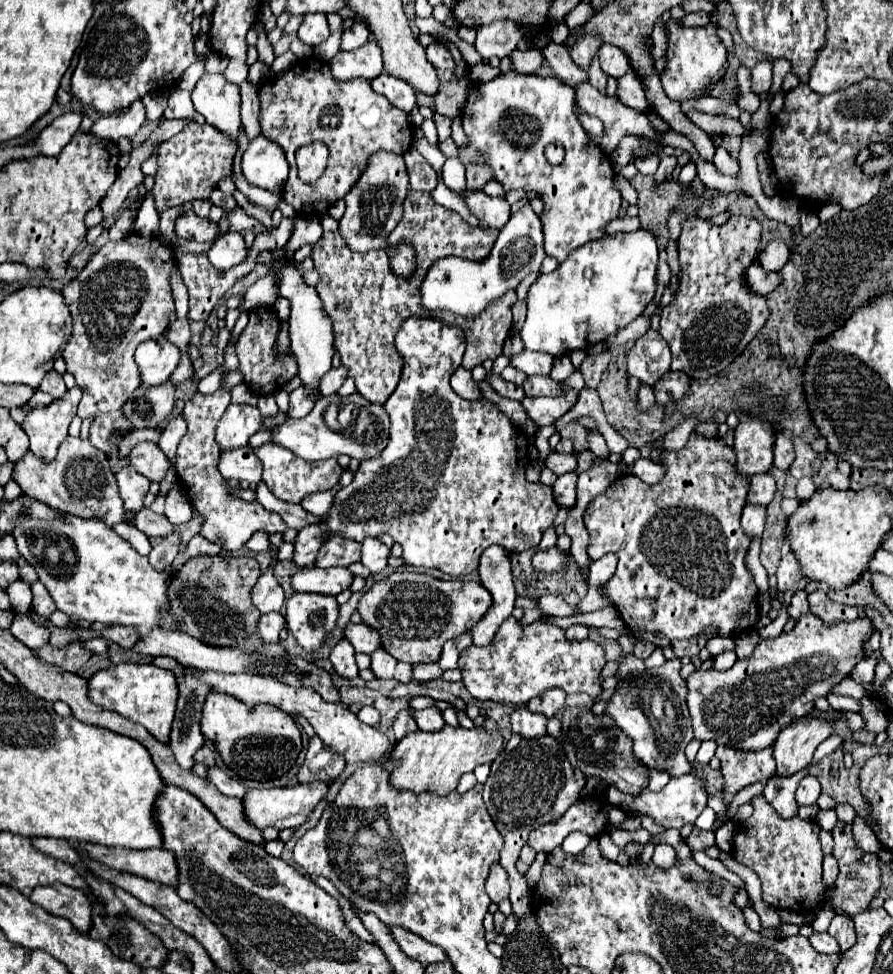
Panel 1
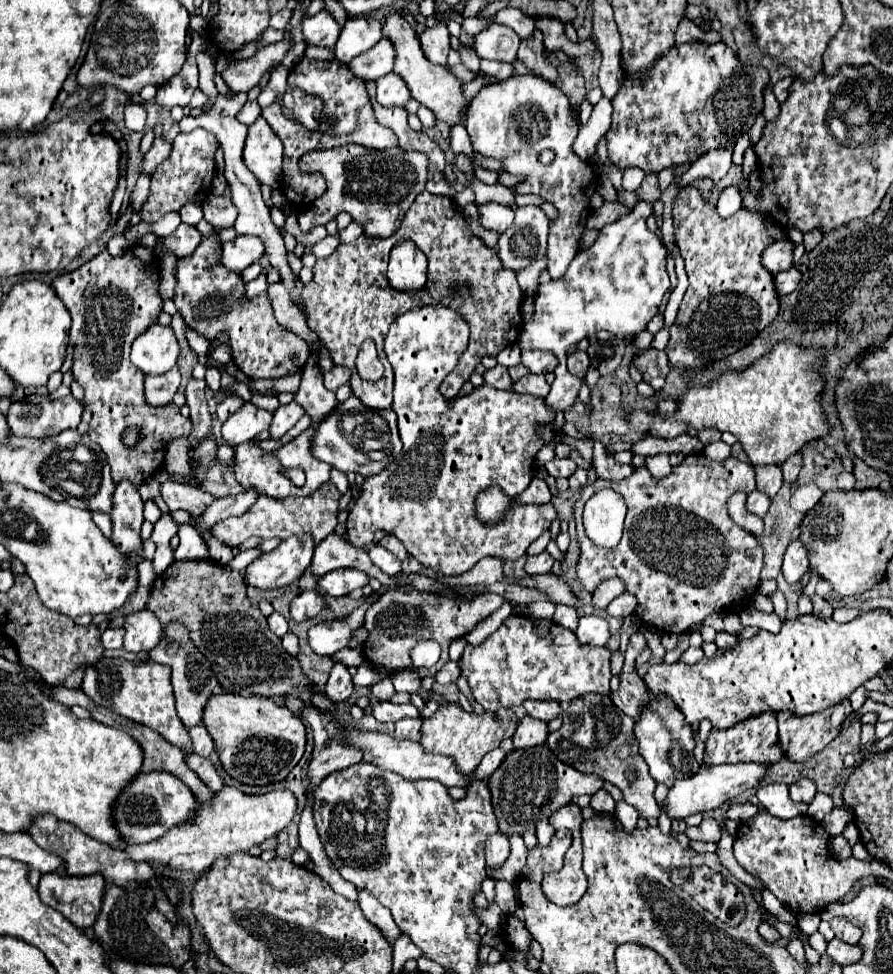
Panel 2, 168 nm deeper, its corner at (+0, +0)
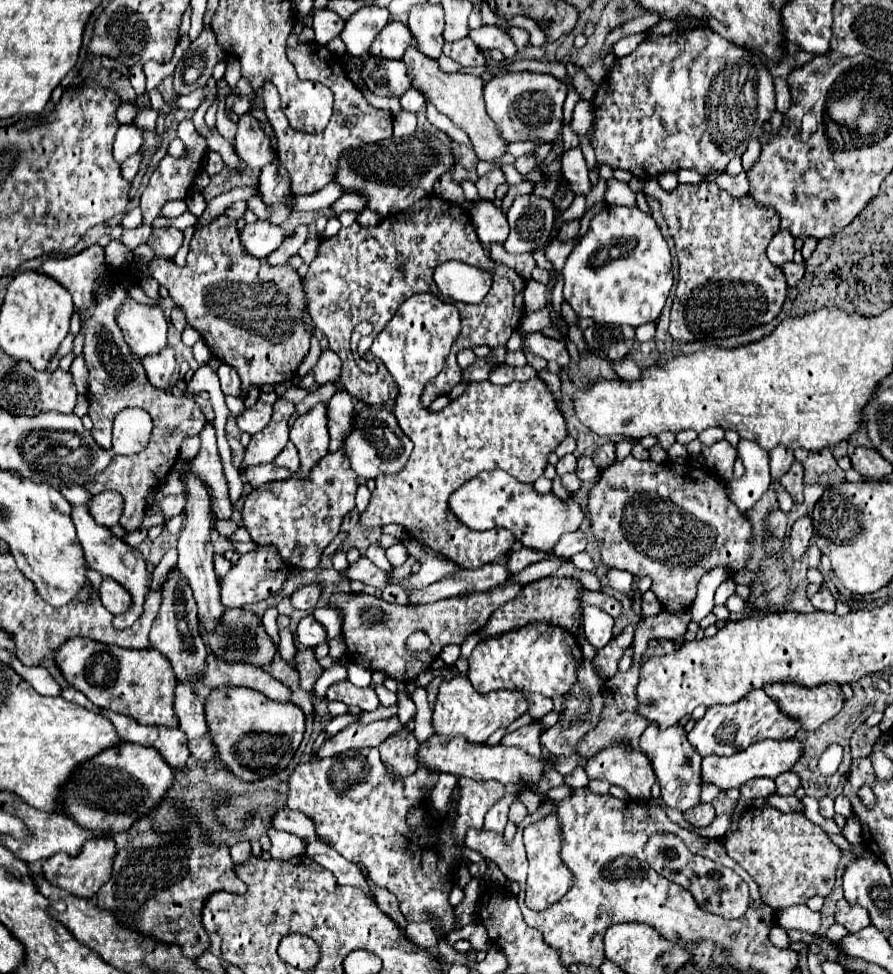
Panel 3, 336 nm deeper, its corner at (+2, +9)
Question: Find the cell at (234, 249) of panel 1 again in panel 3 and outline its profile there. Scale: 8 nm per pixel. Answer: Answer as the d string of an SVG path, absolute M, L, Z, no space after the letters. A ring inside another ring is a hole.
M257 221L257 223L245 225L239 231L239 239L241 239L241 247L245 253L261 259L273 253L283 243L285 231L269 221Z

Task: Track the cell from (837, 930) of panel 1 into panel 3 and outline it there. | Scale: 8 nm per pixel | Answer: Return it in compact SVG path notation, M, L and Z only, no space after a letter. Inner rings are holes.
M839 899L835 921L843 925L847 931L859 931L869 925L869 913L859 905L849 905L845 899Z

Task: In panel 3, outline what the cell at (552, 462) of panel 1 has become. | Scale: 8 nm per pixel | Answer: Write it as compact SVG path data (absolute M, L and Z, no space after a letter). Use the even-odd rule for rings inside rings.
M565 455L565 457L561 457L559 463L557 463L557 475L571 473L575 467L577 467L577 459L575 459L575 455Z

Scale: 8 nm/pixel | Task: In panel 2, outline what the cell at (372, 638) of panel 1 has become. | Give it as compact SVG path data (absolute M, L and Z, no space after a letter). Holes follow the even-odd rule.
M374 592L367 602L353 610L347 618L343 620L333 620L333 622L317 622L309 628L309 646L315 654L321 656L331 656L341 648L349 646L351 632L363 624L363 614L377 601L383 592Z

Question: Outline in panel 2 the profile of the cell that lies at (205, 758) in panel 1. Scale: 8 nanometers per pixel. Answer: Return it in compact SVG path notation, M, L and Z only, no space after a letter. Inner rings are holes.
M197 724L197 726L189 728L189 734L191 734L191 740L193 740L195 754L207 758L211 754L211 750L213 750L213 740L211 740L207 728L203 724Z

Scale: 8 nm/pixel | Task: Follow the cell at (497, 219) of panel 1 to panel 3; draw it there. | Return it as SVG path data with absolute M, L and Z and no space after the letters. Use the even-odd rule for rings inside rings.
M481 199L481 201L473 203L471 221L473 221L473 227L475 227L479 241L485 247L489 243L503 243L509 235L507 217L499 207L495 207L493 201Z

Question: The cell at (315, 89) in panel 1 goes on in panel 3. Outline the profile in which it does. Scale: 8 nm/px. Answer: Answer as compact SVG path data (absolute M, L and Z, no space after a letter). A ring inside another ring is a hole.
M299 43L295 49L287 51L287 57L295 65L301 79L321 81L335 95L333 117L331 117L329 125L325 127L325 131L319 135L319 133L303 133L303 131L291 129L289 123L285 121L276 87L270 81L266 81L262 87L265 113L275 131L275 137L277 137L277 157L291 177L291 191L293 193L315 193L315 191L323 189L329 181L333 181L337 157L341 155L341 151L357 147L359 143L377 143L377 141L391 137L393 113L371 107L367 103L367 99L363 97L363 93L347 77L343 61L339 57L333 57L323 45Z

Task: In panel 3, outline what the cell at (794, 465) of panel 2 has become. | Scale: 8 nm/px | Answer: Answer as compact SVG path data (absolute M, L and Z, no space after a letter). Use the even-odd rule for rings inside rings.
M793 461L791 469L787 471L787 475L779 479L779 483L787 489L787 493L793 497L795 503L803 501L803 467L799 461Z

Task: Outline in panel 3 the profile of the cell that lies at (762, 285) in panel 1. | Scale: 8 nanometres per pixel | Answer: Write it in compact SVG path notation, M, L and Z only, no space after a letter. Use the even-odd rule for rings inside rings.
M795 261L785 263L781 269L783 269L783 275L787 279L787 285L795 285L803 277L803 273L805 273L805 267L799 265L799 263L795 263Z

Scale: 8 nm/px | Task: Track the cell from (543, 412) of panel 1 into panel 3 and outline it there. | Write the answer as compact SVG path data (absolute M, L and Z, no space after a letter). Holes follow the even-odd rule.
M609 205L593 217L589 231L581 237L573 253L567 257L567 263L563 267L563 279L563 299L573 307L577 317L591 317L595 323L639 327L643 323L655 321L665 305L673 283L671 253L667 241L659 231L659 225L651 215L641 213L637 207L629 209Z

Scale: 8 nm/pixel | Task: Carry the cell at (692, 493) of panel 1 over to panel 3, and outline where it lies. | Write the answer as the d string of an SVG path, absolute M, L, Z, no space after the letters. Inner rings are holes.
M629 455L621 463L613 463L601 471L599 481L589 491L587 511L601 561L609 567L625 569L635 577L649 577L653 581L651 591L669 613L687 611L693 605L697 583L707 571L727 567L729 573L737 573L747 565L753 553L753 525L747 515L729 501L725 481L689 463L639 461Z

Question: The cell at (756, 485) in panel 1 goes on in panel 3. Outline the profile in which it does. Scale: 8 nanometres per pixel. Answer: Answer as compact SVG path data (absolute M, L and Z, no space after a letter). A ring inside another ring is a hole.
M777 447L777 449L769 451L771 479L773 479L773 481L781 479L781 477L783 477L783 475L789 471L789 467L791 467L791 463L793 463L793 461L795 461L795 457L793 457L793 451L791 451L791 449Z

